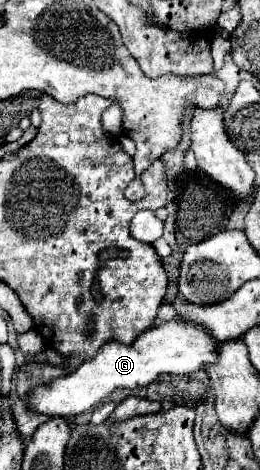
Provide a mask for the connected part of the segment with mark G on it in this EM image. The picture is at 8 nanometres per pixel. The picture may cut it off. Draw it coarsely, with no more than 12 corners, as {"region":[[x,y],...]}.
{"region":[[180,319],[130,345],[112,339],[72,373],[32,387],[26,407],[76,417],[160,373],[216,359],[206,329]]}

